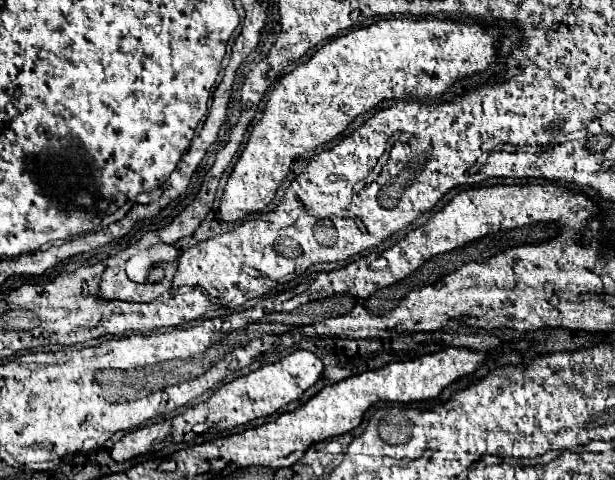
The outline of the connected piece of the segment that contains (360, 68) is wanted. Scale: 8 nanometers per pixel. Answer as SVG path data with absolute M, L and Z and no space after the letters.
M383 18L367 28L353 30L345 36L339 36L319 48L309 62L299 64L293 72L279 78L275 88L269 94L267 106L263 110L261 120L253 126L247 146L237 160L221 204L219 212L225 222L241 220L247 214L261 212L273 198L289 172L289 166L295 158L311 152L313 148L329 142L337 134L341 134L351 120L359 114L375 108L385 98L423 98L423 96L439 96L443 94L457 78L471 76L483 72L489 64L493 64L497 48L495 38L499 32L485 30L471 22L451 22L451 20L413 20L413 18Z

